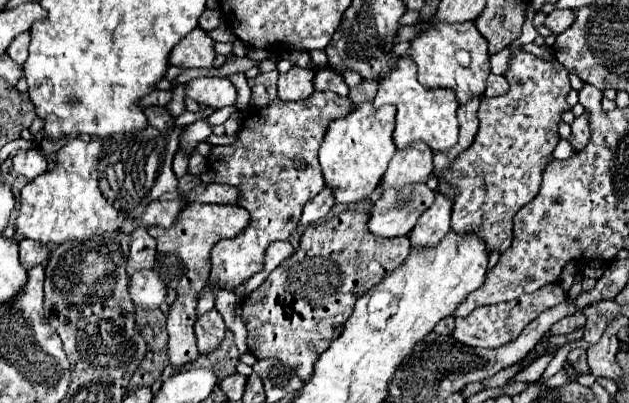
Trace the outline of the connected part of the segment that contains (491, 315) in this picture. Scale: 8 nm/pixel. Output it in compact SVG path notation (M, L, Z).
M545 285L543 289L537 289L531 295L523 295L515 301L499 303L499 305L483 305L479 309L473 309L467 317L457 317L455 319L455 331L453 337L465 345L473 347L501 347L507 341L513 341L539 313L545 309L551 309L559 303L565 301L565 291L563 287L557 285Z

